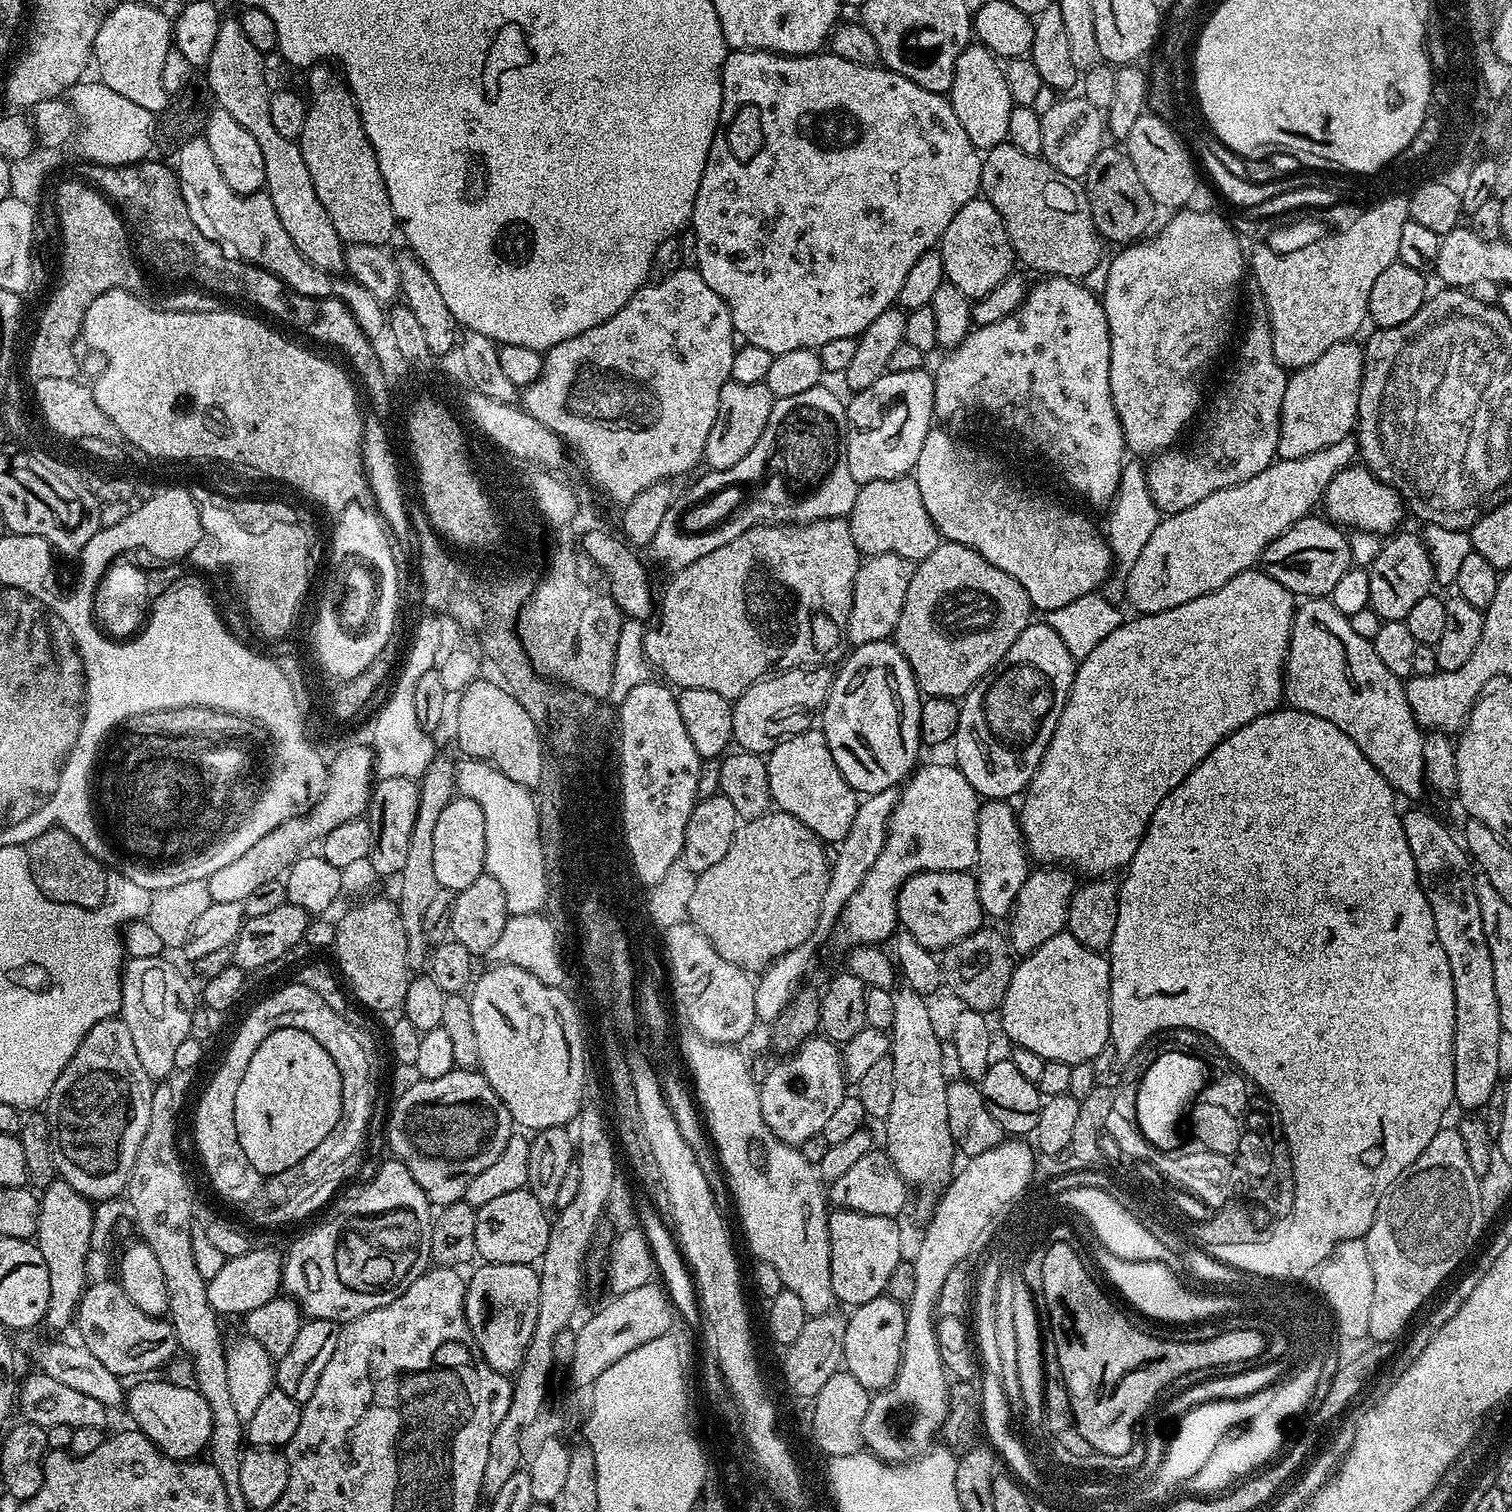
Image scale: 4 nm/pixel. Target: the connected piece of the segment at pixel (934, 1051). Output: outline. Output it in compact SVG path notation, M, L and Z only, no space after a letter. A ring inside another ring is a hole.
M900 986L895 989L894 992L894 1026L890 1030L890 1055L894 1062L894 1103L890 1106L890 1114L886 1121L886 1127L888 1127L888 1145L886 1145L886 1151L888 1153L889 1160L892 1161L893 1166L896 1167L896 1172L908 1185L909 1189L918 1191L924 1195L924 1200L929 1206L937 1203L938 1197L948 1184L952 1181L954 1175L954 1167L952 1163L958 1160L958 1149L954 1141L952 1141L952 1135L950 1134L950 1122L946 1122L946 1090L950 1081L947 1080L942 1074L942 1041L938 1038L938 1034L934 1034L934 1025L930 1023L930 1013L926 1010L926 1002L924 997L919 996L918 993L907 986Z

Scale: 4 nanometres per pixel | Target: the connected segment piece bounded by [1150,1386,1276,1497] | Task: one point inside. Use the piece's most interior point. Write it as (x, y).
(1201, 1431)

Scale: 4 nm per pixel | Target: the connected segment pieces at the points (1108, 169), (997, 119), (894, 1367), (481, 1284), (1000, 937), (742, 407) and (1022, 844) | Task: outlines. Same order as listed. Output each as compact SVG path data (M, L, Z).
M1116 146L1104 147L1098 158L1094 158L1082 183L1090 202L1094 226L1101 237L1115 246L1127 246L1139 241L1149 231L1147 228L1158 215L1158 209L1150 194L1146 194L1146 186L1142 186L1142 178L1138 178L1138 170L1134 170L1134 162L1130 162L1127 151L1120 149L1119 152L1112 147Z
M979 42L964 48L962 54L958 54L954 82L946 95L954 114L958 114L958 122L962 122L962 130L966 130L966 138L970 138L976 149L987 150L1007 141L1014 105L1010 98L1010 86L1006 86L1001 61L991 50Z
M885 1294L865 1304L855 1305L851 1312L852 1316L849 1315L846 1319L843 1367L869 1390L889 1388L896 1381L904 1353L905 1305Z
M484 1262L479 1266L481 1268L466 1280L464 1317L485 1362L496 1372L515 1374L520 1371L538 1322L540 1273L531 1264Z
M981 926L974 934L951 944L942 956L942 980L947 988L962 998L965 1009L985 1014L999 1009L1014 967L1014 953L1008 937L996 928Z
M729 380L726 386L722 386L722 394L718 398L718 418L710 430L710 438L706 438L703 463L713 472L721 472L737 462L742 462L750 450L754 450L754 442L762 438L762 430L766 430L766 422L770 422L770 410L773 397L765 384L743 384Z
M984 800L976 811L978 818L978 850L974 875L980 905L985 917L1007 917L1012 911L1018 892L1030 871L1030 857L1026 837L1020 831L1020 821L1015 807L1007 800Z

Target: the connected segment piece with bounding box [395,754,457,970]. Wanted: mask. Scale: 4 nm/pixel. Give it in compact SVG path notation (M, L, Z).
M442 754L432 760L426 774L418 780L418 818L414 818L414 834L410 834L410 851L406 854L406 866L402 866L398 877L400 896L395 897L398 910L402 914L402 926L406 930L408 966L412 970L423 969L430 955L430 941L424 932L423 918L430 902L441 890L438 878L434 875L434 825L438 822L442 810L446 810L446 806L457 795L455 769L455 765Z

